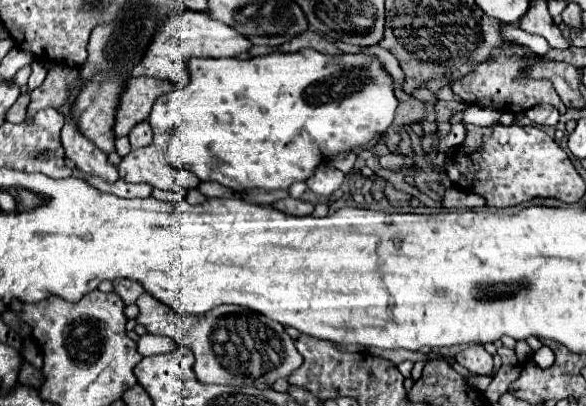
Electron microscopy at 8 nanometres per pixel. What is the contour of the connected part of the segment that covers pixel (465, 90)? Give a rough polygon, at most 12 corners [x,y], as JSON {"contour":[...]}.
{"contour":[[495,48],[451,88],[465,104],[525,112],[565,104],[549,80],[523,80],[523,48]]}

